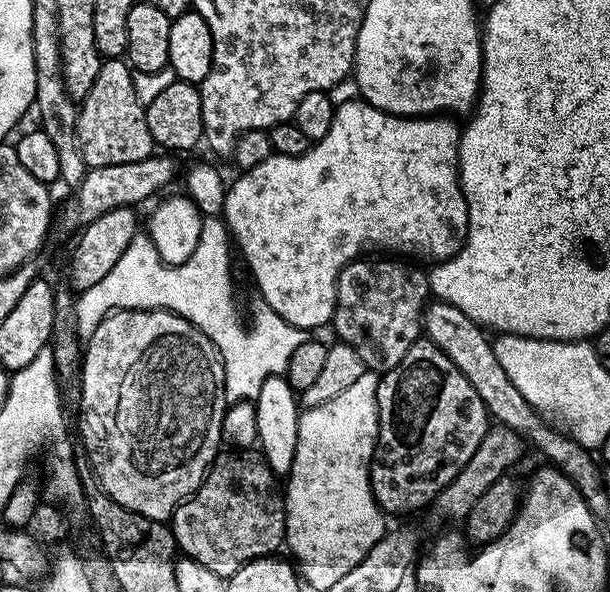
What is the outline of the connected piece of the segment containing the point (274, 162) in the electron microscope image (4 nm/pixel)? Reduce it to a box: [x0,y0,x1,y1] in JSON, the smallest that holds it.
[221,98,467,330]

